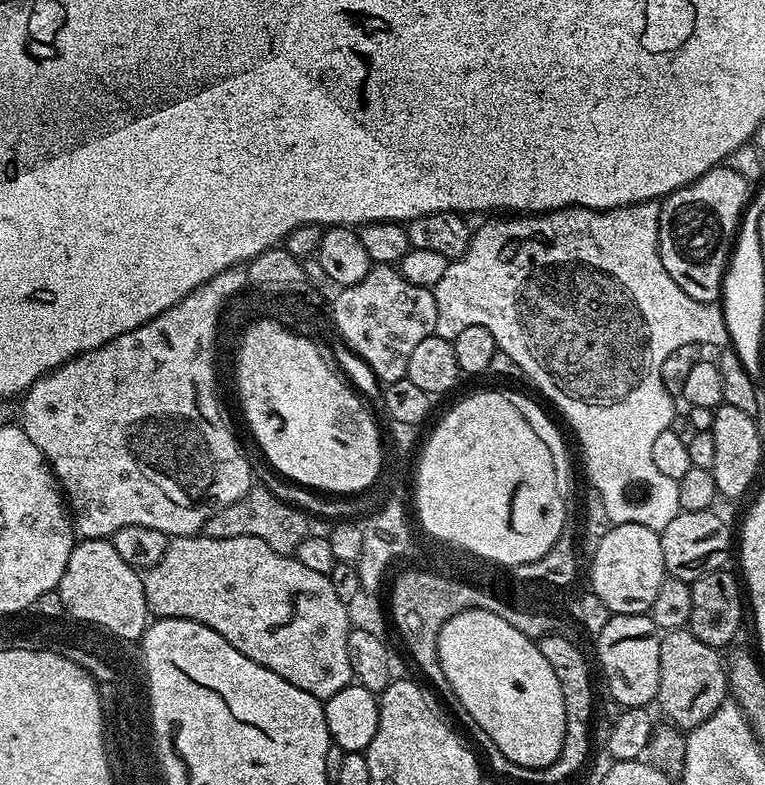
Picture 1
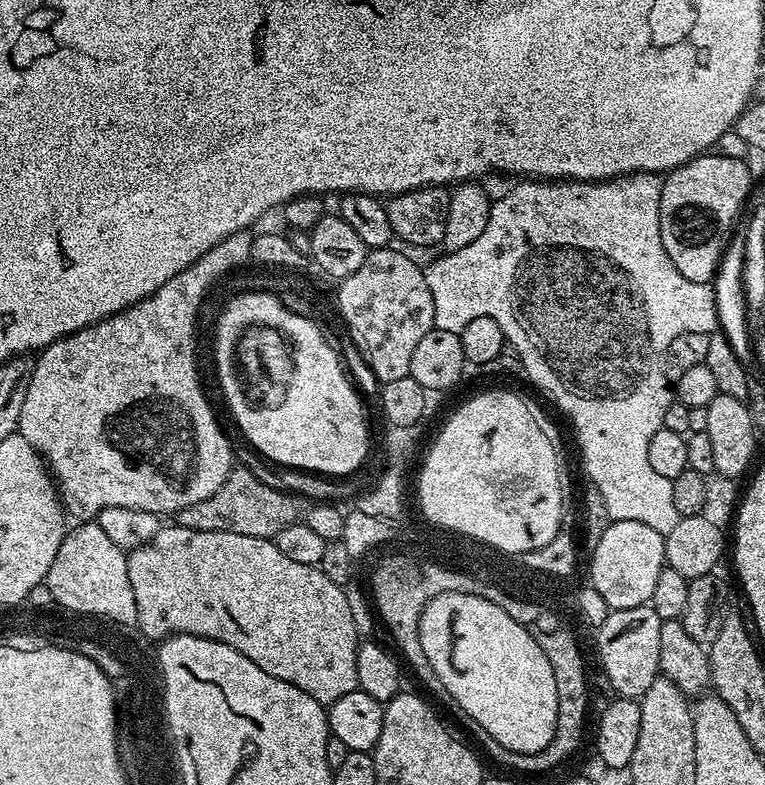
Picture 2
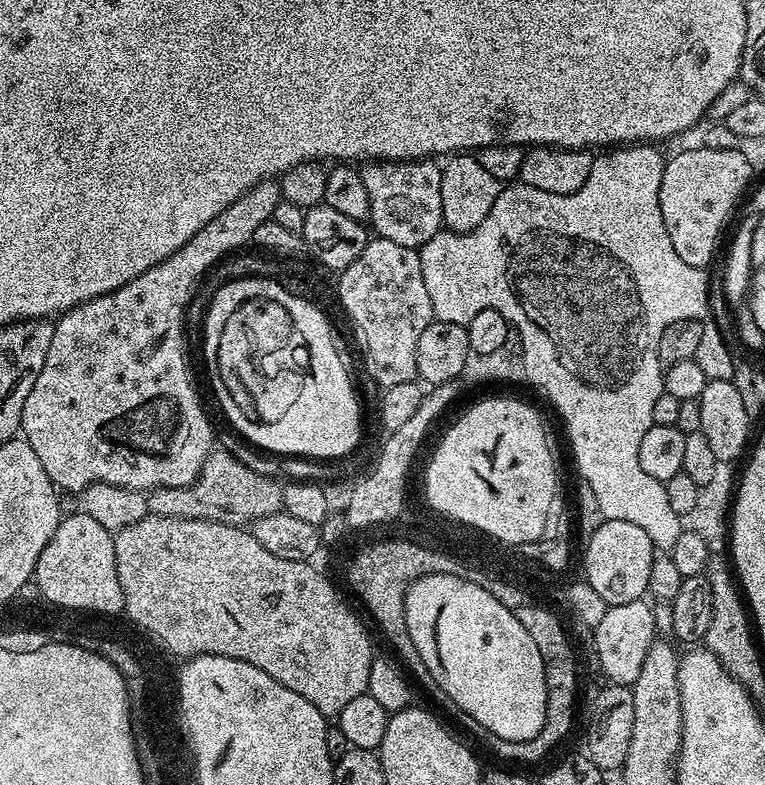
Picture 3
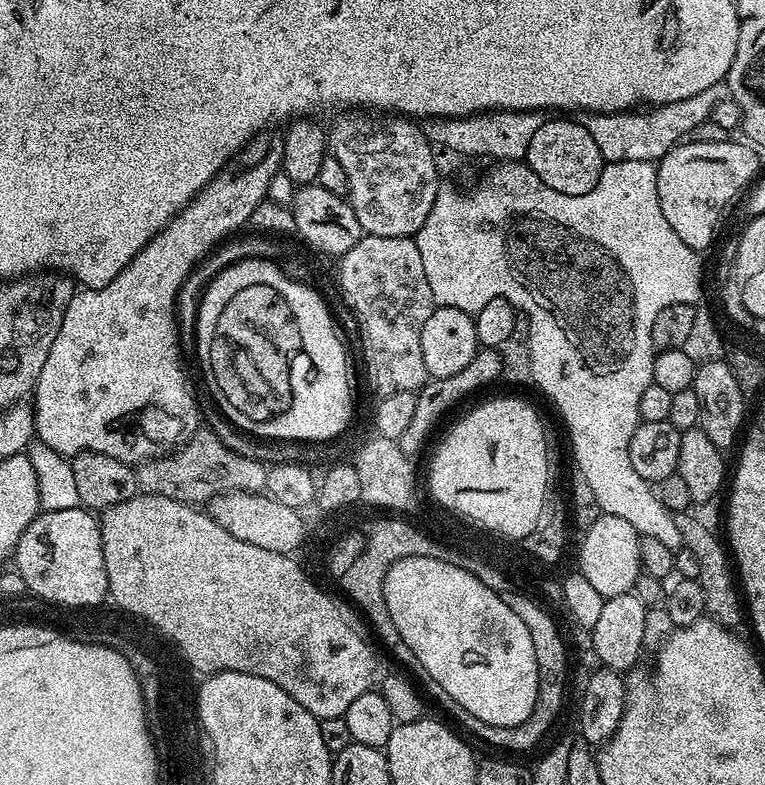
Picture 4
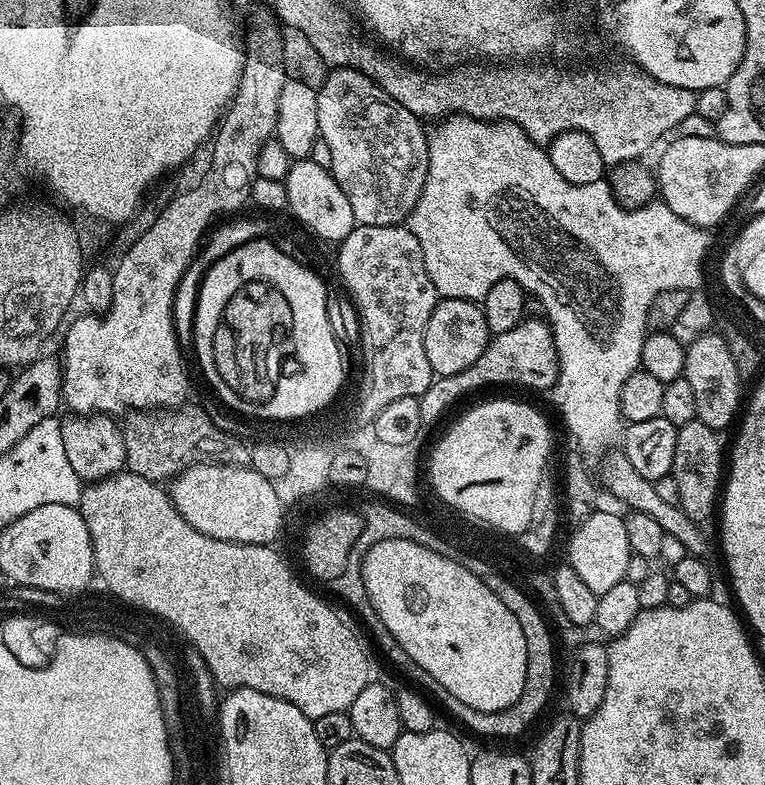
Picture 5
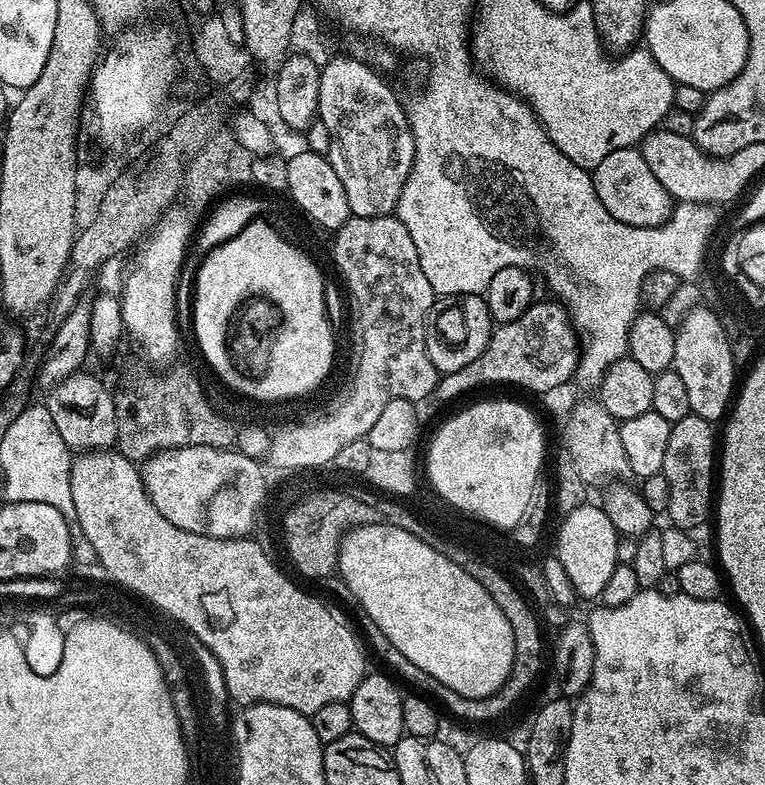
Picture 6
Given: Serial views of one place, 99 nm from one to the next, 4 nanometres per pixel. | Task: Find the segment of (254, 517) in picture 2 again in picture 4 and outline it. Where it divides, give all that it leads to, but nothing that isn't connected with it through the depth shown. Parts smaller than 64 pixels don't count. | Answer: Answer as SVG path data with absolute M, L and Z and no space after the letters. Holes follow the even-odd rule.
M200 430L172 455L144 461L135 469L135 474L137 485L149 496L204 506L223 492L264 492L268 470L269 465L263 459L238 454L231 443L219 440L212 430Z

